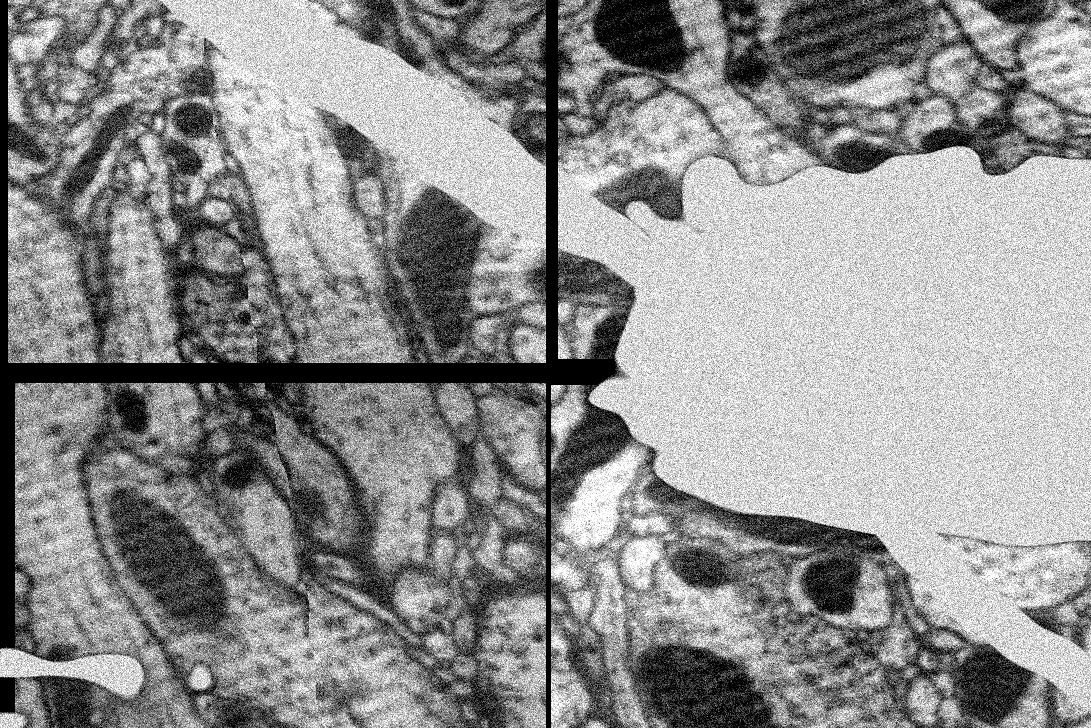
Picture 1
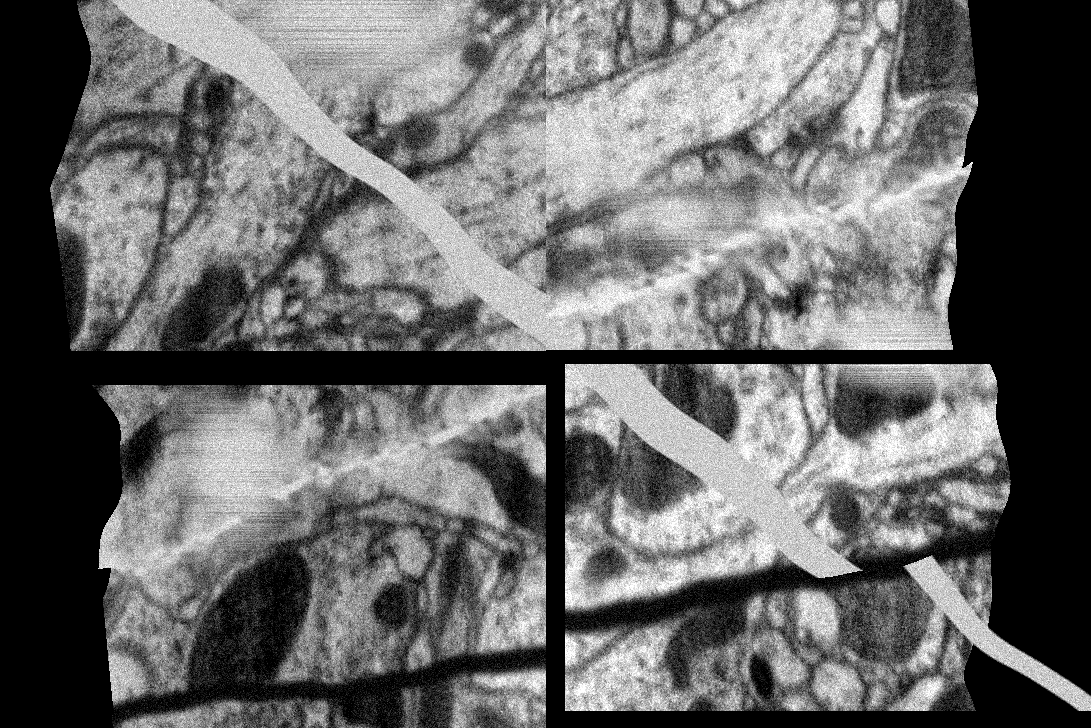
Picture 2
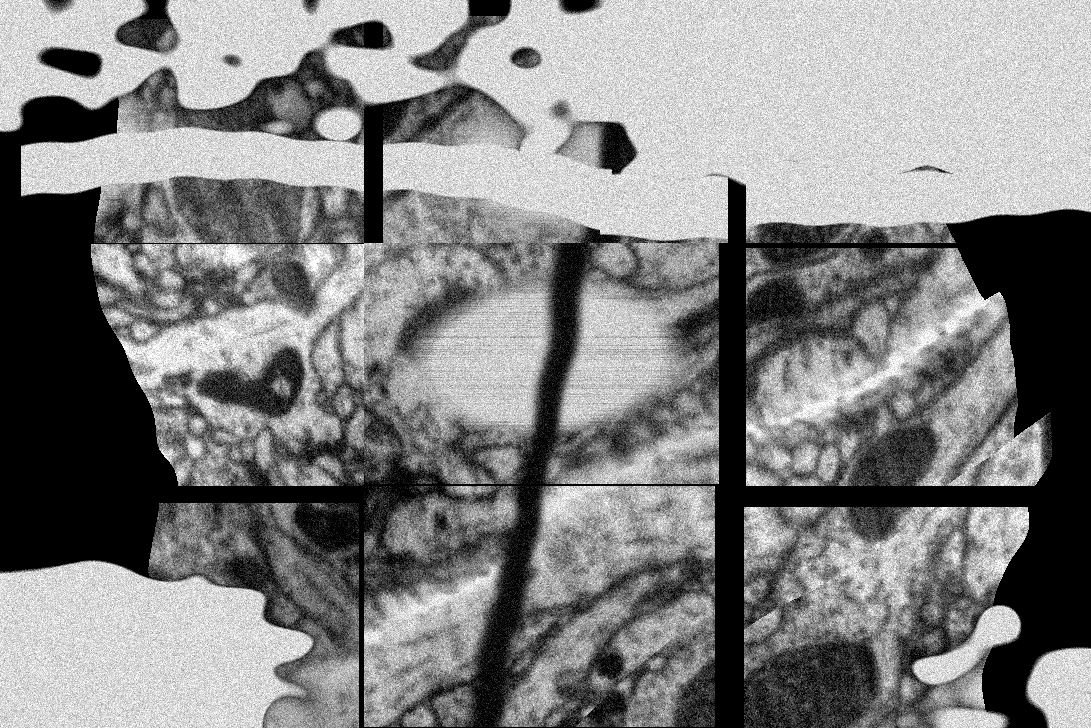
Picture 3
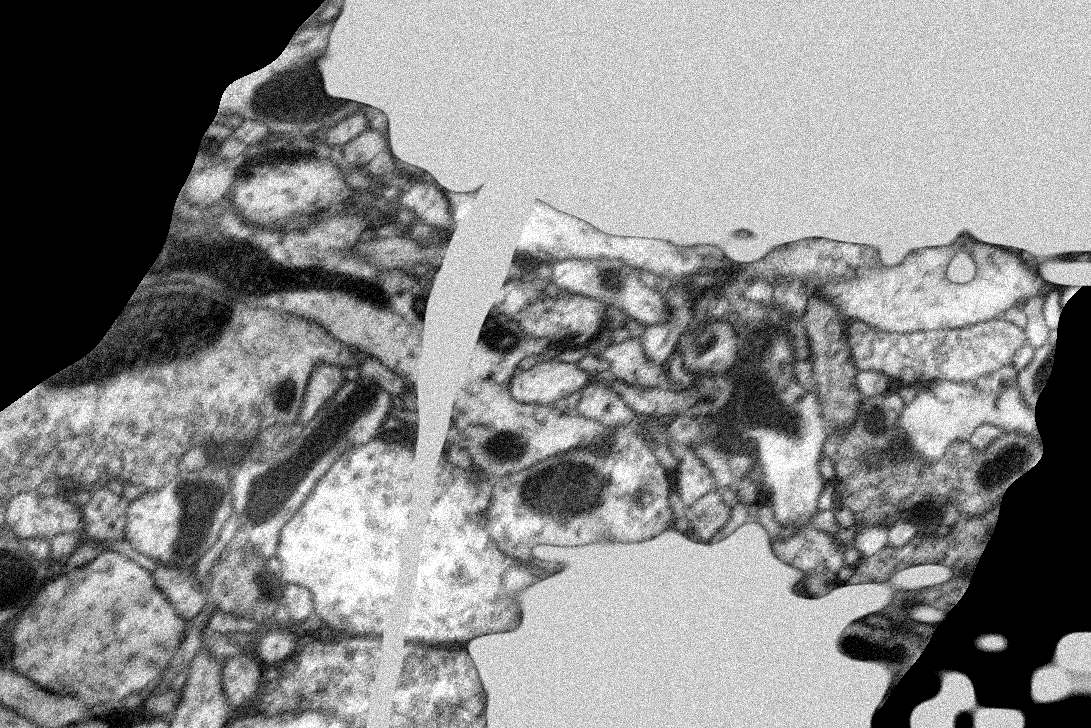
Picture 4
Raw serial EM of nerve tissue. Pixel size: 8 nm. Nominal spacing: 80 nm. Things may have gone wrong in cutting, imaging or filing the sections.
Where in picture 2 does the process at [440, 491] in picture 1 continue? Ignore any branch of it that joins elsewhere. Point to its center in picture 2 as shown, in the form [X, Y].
[406, 307]

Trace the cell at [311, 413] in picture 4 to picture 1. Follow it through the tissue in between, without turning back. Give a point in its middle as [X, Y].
[638, 558]

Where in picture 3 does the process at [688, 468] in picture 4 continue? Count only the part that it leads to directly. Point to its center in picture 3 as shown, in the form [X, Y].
[362, 431]

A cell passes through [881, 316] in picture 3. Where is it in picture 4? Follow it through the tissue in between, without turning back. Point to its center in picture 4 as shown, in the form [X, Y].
[208, 186]

